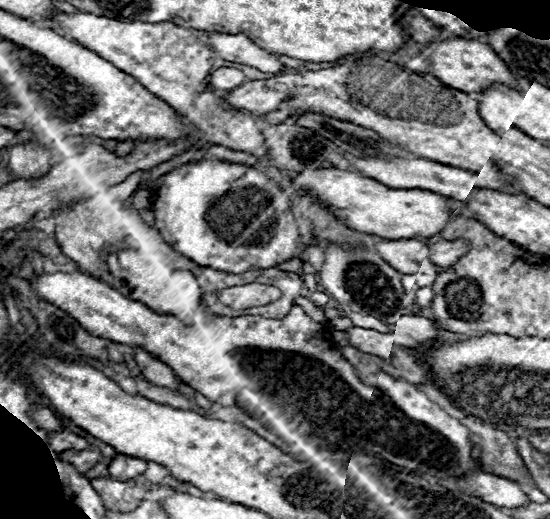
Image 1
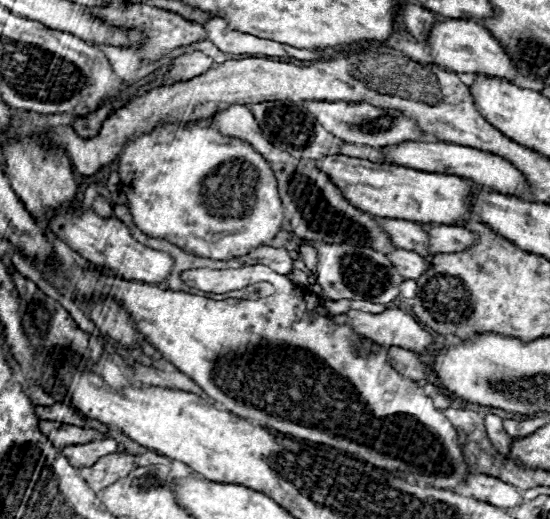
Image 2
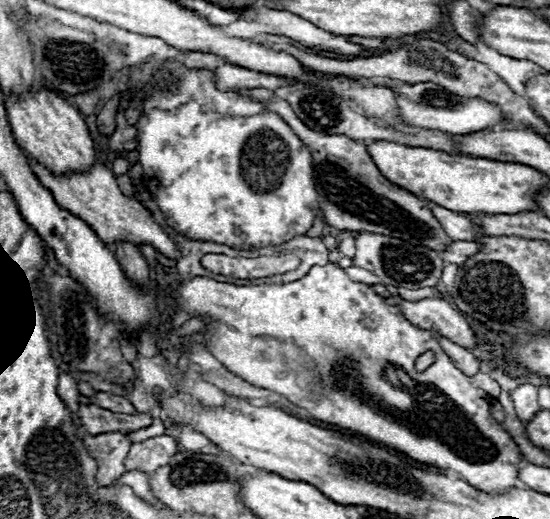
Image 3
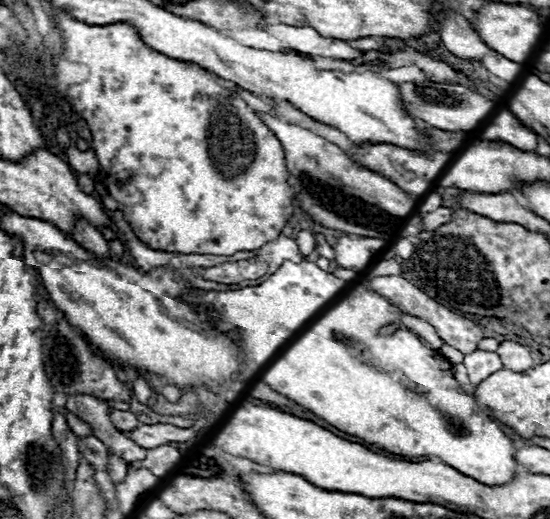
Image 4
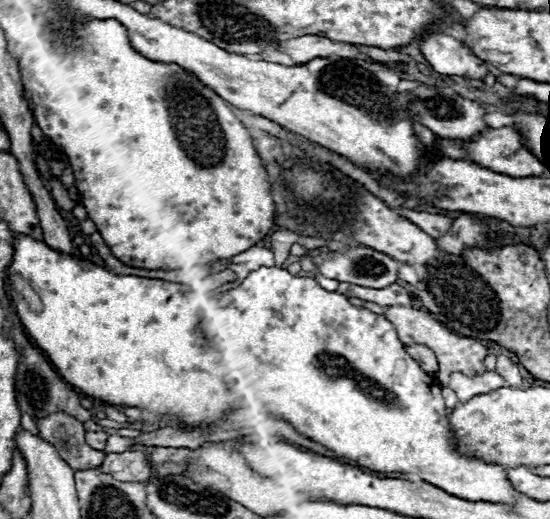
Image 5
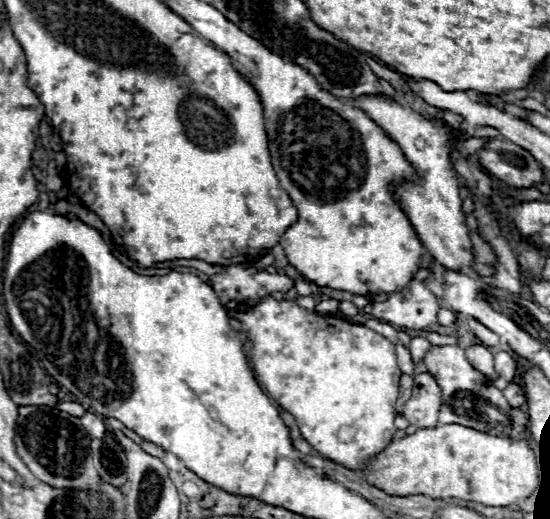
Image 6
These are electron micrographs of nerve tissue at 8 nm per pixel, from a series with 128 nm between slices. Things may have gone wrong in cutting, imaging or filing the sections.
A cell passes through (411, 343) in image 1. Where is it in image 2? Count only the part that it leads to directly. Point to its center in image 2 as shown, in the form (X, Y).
(393, 327)

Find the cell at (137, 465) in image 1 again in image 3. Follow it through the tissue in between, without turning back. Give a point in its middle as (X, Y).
(110, 449)

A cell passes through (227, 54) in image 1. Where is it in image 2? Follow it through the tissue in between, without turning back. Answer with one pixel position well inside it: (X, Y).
(217, 29)

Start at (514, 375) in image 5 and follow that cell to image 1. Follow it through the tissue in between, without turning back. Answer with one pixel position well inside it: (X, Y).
(548, 444)

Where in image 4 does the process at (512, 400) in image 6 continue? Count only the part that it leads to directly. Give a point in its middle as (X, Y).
(480, 364)

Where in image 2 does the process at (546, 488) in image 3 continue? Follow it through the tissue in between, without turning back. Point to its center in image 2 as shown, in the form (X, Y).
(488, 489)

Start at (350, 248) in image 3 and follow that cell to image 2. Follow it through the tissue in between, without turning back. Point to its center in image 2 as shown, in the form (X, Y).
(307, 251)

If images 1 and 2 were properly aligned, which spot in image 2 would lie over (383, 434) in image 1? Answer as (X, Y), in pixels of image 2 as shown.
(358, 429)

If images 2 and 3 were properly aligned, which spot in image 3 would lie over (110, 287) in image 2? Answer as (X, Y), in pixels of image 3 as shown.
(141, 273)

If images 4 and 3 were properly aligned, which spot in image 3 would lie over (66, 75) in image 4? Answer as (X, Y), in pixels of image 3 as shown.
(107, 72)

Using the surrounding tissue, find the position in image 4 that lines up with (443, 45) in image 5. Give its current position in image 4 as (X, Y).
(476, 43)

